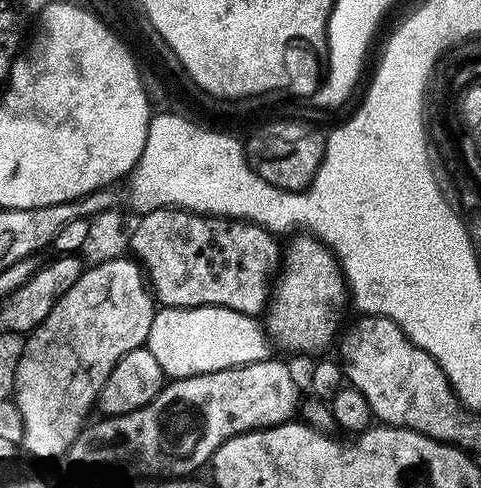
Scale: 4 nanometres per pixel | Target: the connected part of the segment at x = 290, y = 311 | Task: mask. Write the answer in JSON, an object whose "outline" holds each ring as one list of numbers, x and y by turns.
{"outline":[[297,234,292,237,293,240,288,245,287,243,283,248,283,263,279,268,279,275,276,277,275,283,271,288,271,295,269,297,269,302,267,305,267,311,263,316,263,324,267,329,272,343,274,345,282,344,289,352,323,352,319,354,325,354,329,347,334,347,335,341,338,339,339,333,342,331,343,323,341,324,341,319,345,316,345,304,347,308,347,285,345,282,345,275,341,273,341,264,337,261,337,254,327,247,327,245,317,239,316,236,310,236,308,234]]}

